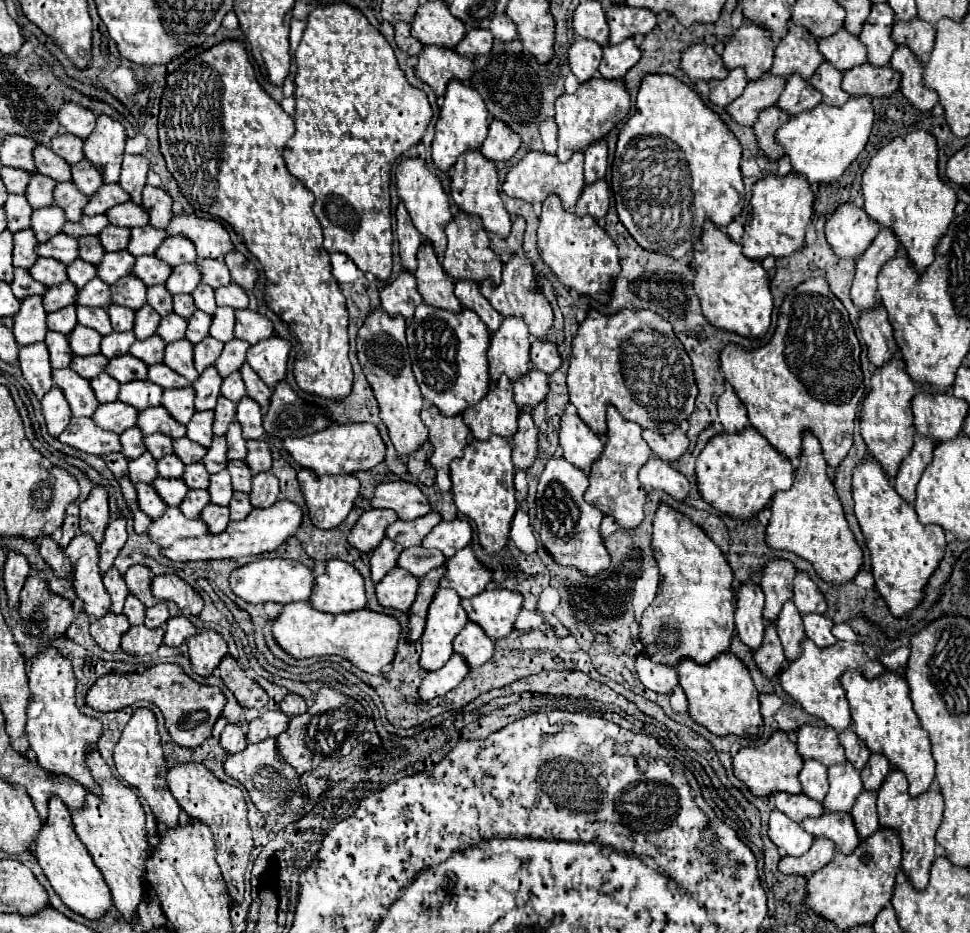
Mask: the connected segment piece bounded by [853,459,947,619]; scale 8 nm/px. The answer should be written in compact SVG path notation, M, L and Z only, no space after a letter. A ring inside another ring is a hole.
M875 459L863 461L855 467L853 499L855 517L871 553L875 587L885 599L891 615L901 619L923 601L925 585L929 583L929 577L935 573L945 553L945 533L941 527L927 527L919 523L915 509L897 495Z

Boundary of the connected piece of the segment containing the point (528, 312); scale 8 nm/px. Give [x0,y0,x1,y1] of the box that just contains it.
[479,251,553,339]

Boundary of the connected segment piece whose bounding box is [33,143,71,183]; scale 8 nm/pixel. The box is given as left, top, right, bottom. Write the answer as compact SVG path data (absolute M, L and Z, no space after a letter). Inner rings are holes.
M37 145L33 151L33 159L35 159L35 169L41 175L47 175L55 181L71 181L71 169L67 163L63 163L63 159L59 159L59 155L55 155L49 147L45 145Z

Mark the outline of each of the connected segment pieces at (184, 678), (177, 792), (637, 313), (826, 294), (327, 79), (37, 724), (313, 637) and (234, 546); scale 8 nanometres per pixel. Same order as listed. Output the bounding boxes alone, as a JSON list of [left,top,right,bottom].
[[85,663,227,747],[167,763,253,903],[567,309,697,435],[721,279,865,469],[285,3,431,281],[27,647,103,795],[271,601,401,675],[161,499,301,561]]

